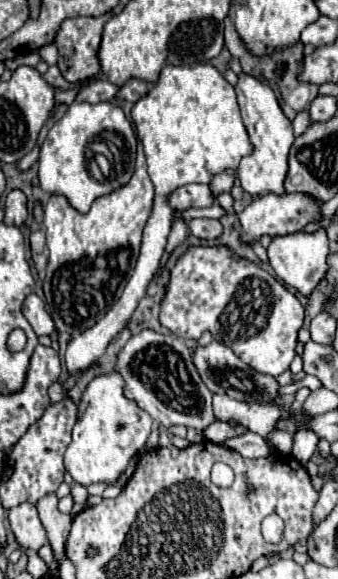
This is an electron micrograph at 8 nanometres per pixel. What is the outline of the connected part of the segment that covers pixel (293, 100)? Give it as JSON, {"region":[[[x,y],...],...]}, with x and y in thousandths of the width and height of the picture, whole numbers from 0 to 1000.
{"region":[[[672,29],[666,33],[666,81],[678,85],[678,92],[689,98],[707,102],[713,116],[725,126],[760,133],[766,140],[790,143],[814,164],[820,164],[820,174],[837,188],[837,195],[855,202],[855,206],[873,206],[873,199],[896,188],[914,188],[920,174],[938,168],[944,161],[944,147],[920,147],[920,143],[891,143],[879,133],[885,133],[885,119],[896,119],[896,74],[879,71],[873,78],[861,78],[861,85],[825,85],[814,92],[790,92],[790,98],[754,98],[725,78],[719,71],[707,67],[707,57],[695,54],[695,43],[689,36]]]}

